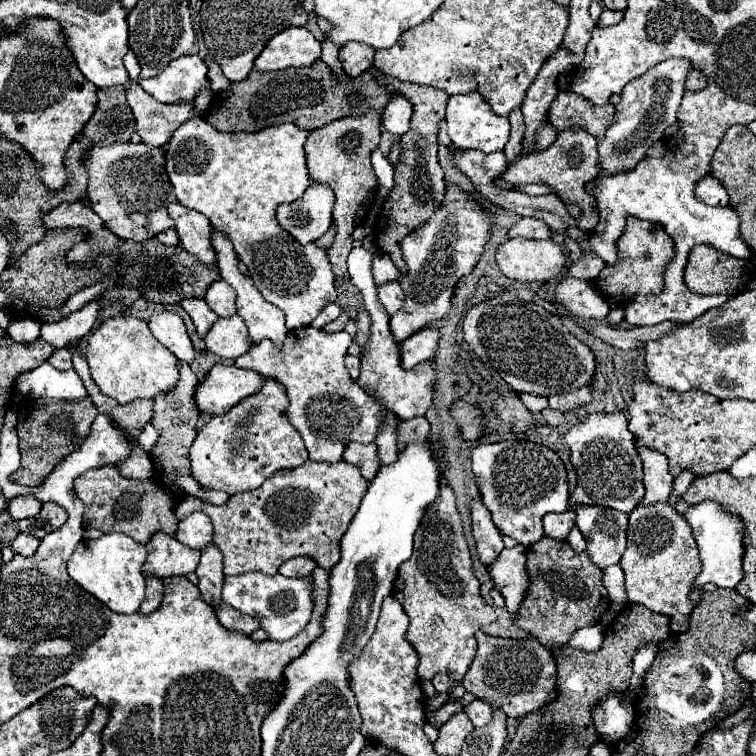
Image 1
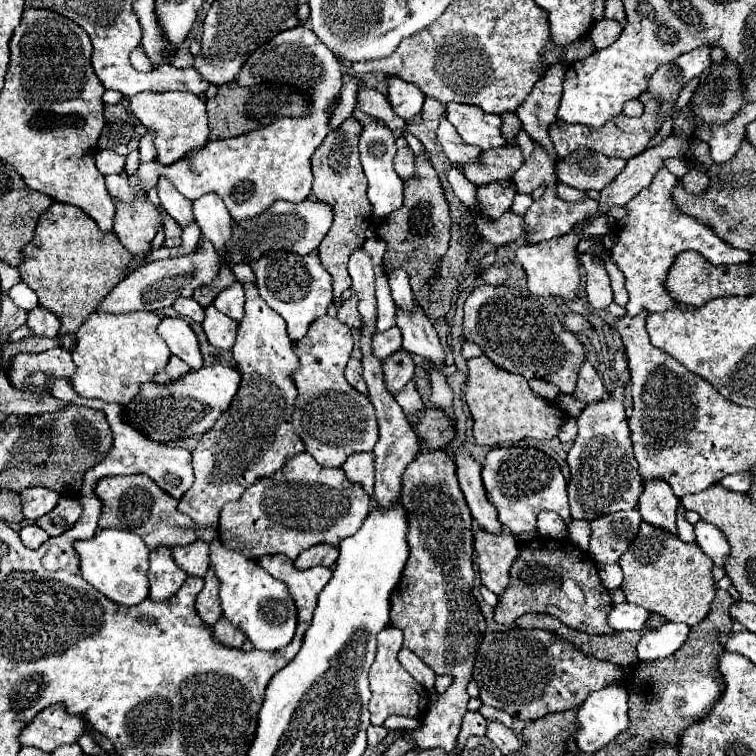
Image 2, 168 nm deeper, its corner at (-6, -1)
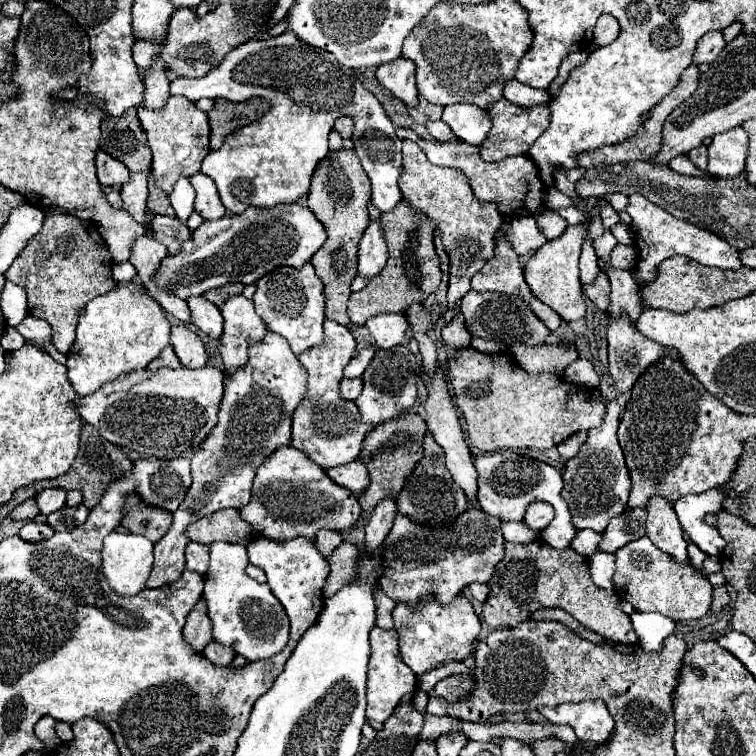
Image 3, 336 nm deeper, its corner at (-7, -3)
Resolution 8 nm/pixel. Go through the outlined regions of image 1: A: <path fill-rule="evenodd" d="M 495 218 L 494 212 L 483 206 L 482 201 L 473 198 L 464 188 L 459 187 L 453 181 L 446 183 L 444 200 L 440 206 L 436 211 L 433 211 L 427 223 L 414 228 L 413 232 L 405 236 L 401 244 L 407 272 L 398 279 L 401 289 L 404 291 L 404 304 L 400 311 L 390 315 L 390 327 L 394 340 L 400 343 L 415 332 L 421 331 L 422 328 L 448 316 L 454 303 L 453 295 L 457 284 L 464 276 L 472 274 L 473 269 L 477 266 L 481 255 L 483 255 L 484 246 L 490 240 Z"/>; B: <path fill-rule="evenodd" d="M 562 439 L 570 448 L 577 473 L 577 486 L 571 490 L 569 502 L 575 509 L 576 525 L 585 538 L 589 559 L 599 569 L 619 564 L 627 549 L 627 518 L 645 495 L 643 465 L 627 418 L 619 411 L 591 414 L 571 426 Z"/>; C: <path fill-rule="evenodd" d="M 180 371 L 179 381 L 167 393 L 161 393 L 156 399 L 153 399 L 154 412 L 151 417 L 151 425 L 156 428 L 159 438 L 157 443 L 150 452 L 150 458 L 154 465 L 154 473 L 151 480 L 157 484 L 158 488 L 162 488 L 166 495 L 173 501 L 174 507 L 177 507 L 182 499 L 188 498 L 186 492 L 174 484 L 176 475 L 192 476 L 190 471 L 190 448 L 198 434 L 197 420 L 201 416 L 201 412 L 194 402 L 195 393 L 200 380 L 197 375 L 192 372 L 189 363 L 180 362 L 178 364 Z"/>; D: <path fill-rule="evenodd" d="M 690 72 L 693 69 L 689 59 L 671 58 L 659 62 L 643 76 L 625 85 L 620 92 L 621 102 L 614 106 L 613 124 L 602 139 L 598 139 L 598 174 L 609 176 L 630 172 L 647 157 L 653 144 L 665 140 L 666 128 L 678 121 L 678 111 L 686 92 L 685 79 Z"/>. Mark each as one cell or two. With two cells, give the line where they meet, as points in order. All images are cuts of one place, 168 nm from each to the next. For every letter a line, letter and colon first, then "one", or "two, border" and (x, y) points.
A: one
B: two, border (573, 507), (576, 504), (597, 504), (618, 509), (628, 514)
C: one
D: one

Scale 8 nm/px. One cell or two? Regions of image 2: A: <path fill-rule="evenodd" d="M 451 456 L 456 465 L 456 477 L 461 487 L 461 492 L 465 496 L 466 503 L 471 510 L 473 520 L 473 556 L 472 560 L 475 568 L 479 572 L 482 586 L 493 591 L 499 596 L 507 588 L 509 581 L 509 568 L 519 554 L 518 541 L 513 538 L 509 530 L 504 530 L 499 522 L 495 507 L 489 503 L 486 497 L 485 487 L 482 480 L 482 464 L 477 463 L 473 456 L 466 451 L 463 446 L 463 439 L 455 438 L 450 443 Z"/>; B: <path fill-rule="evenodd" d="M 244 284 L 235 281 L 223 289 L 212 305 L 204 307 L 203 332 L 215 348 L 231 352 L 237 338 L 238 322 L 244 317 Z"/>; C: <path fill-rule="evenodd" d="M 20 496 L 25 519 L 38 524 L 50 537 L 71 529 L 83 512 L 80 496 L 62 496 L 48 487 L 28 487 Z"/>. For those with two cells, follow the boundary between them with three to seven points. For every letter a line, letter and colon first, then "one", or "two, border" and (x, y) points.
A: two, border (473, 523), (488, 532), (497, 533), (502, 528)
B: two, border (212, 304), (225, 313), (237, 322)
C: two, border (61, 495), (51, 510), (40, 516), (35, 522)

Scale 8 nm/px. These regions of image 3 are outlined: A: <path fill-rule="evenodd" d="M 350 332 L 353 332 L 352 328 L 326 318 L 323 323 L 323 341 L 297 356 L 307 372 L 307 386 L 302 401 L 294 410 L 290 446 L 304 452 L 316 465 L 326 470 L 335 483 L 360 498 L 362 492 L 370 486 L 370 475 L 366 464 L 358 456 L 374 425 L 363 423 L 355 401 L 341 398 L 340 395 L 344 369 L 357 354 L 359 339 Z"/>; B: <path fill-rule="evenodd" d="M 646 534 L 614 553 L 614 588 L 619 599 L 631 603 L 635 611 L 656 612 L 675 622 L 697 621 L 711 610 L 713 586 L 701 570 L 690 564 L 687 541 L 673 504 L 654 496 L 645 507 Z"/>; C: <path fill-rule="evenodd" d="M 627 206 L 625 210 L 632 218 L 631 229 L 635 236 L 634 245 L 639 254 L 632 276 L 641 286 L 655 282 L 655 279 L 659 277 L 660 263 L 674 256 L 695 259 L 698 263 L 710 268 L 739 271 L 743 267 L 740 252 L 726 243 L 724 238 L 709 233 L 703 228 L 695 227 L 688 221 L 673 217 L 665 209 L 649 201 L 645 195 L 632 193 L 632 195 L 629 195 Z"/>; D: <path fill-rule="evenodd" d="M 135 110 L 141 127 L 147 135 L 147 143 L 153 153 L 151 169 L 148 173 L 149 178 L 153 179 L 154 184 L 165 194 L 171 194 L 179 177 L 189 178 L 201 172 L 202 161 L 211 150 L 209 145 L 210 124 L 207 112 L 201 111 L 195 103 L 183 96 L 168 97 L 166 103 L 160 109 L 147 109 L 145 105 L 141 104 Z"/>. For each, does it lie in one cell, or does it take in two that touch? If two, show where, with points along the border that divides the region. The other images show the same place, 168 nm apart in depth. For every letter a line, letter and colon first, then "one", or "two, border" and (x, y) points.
A: two, border (358, 457), (342, 464), (326, 470)
B: two, border (645, 537), (647, 536), (658, 547), (679, 561), (687, 560)
C: one
D: one

